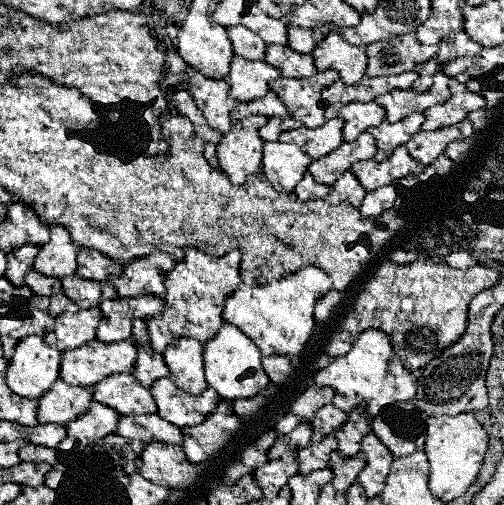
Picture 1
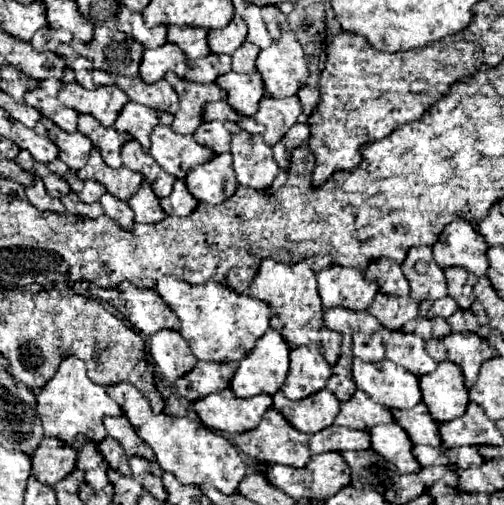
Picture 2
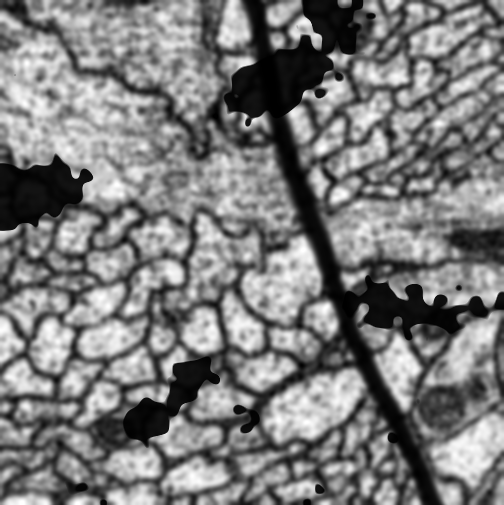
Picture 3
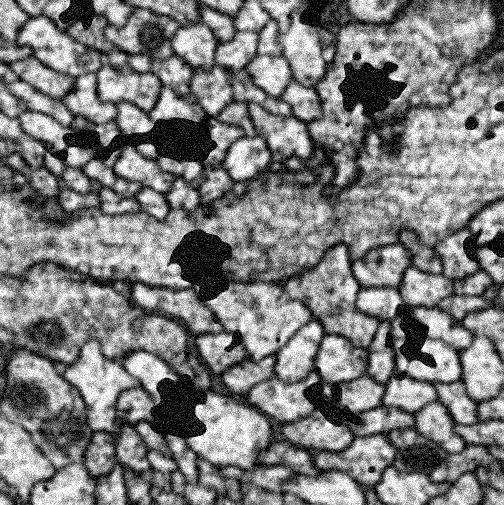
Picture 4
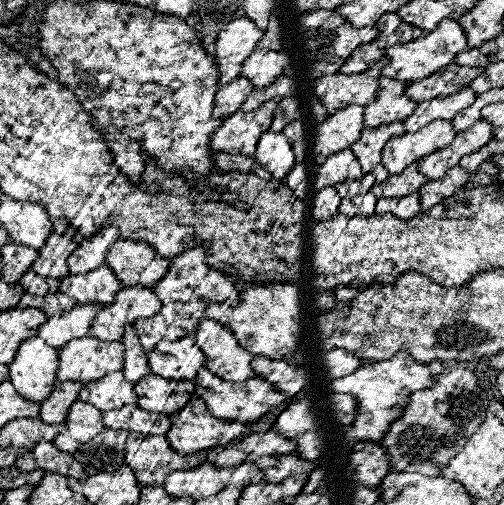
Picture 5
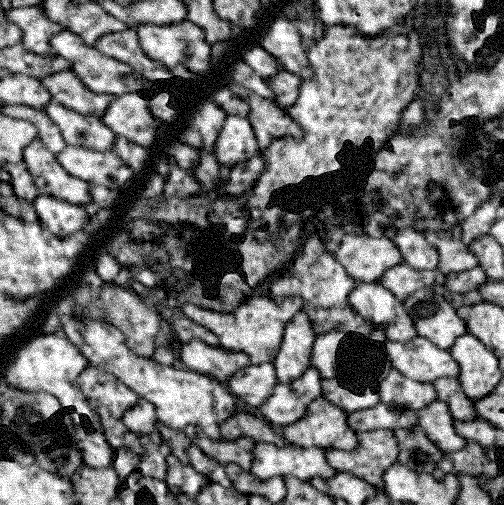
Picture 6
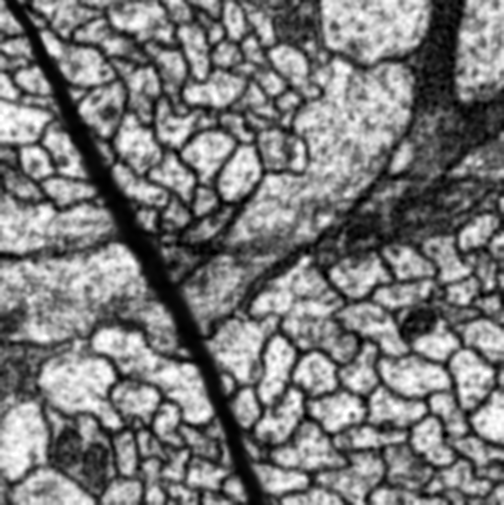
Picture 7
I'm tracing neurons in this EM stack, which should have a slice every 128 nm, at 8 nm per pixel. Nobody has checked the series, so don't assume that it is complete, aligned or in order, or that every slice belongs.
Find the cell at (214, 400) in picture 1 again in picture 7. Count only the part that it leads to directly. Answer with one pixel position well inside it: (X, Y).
(336, 412)

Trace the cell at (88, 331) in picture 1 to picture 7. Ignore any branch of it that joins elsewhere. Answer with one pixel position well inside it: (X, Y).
(428, 336)

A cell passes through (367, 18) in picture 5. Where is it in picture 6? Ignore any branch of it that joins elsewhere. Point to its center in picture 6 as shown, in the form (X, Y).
(167, 9)

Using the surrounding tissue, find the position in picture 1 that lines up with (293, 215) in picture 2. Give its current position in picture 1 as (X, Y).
(197, 206)

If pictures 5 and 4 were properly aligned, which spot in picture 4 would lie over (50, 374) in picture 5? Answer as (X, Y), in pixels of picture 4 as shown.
(467, 376)

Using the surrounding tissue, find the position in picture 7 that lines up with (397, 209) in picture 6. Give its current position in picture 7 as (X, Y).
(394, 225)

